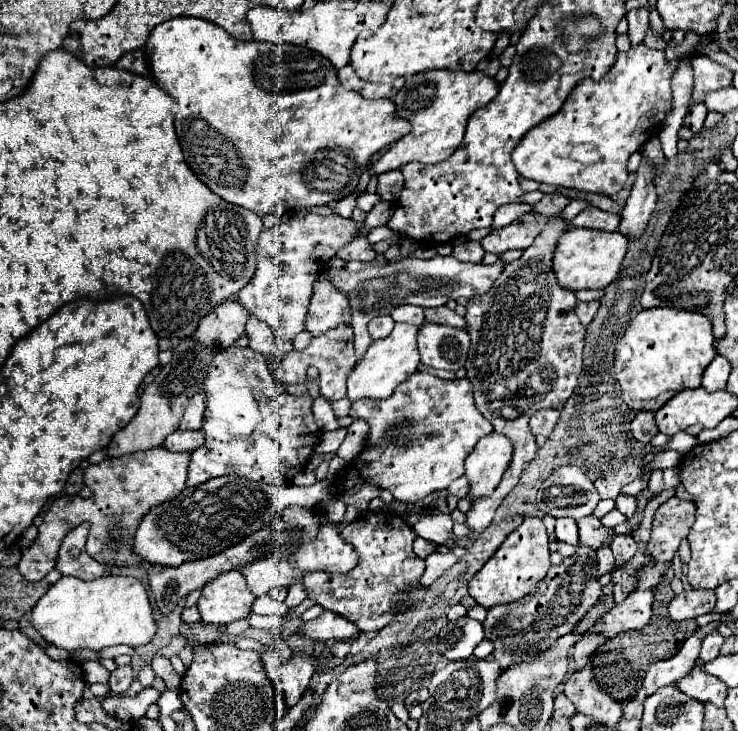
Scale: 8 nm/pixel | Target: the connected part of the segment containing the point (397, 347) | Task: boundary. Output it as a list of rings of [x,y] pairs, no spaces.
[[[397,323],[393,333],[385,339],[373,341],[363,357],[363,361],[359,361],[353,369],[353,373],[347,379],[347,397],[351,401],[357,399],[385,399],[389,397],[395,387],[403,381],[407,381],[419,367],[421,359],[419,359],[419,351],[417,351],[417,331],[419,325],[407,325],[407,323]]]

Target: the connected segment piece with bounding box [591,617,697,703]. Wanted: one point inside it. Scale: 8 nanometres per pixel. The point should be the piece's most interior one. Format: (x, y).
(620, 665)

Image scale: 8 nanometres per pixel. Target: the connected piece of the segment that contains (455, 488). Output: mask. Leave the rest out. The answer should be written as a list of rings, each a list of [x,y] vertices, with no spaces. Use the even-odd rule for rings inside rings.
[[[463,475],[463,477],[459,477],[457,481],[453,481],[453,485],[449,487],[449,493],[451,493],[451,495],[457,495],[457,497],[461,499],[461,497],[465,497],[465,495],[469,493],[469,489],[471,489],[471,483],[469,483],[469,479]]]

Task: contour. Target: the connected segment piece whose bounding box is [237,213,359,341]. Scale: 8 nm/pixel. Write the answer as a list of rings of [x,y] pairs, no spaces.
[[[307,213],[305,217],[283,221],[273,229],[263,225],[262,230],[257,245],[257,271],[249,285],[241,289],[237,301],[245,305],[251,315],[265,321],[275,333],[275,339],[291,341],[305,329],[305,315],[317,274],[325,271],[327,261],[335,257],[341,247],[353,241],[359,231],[359,223],[339,215],[321,217]]]

